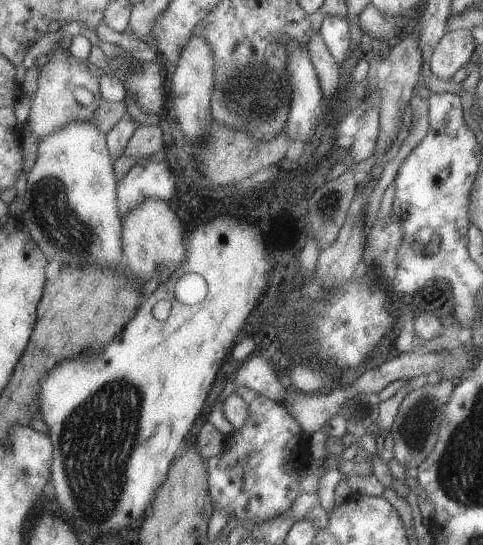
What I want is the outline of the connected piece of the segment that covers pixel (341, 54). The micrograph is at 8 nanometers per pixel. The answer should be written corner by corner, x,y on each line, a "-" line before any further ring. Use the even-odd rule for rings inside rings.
324,16
321,22
320,38
336,62
348,61
350,57
350,20
342,16

